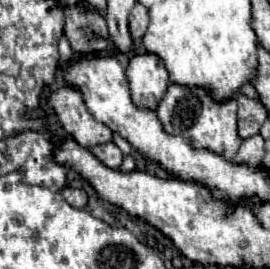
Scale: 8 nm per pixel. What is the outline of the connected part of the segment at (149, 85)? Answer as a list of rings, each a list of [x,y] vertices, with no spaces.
[[[150,52],[132,56],[126,76],[134,104],[154,110],[168,88],[168,70],[160,56]]]

